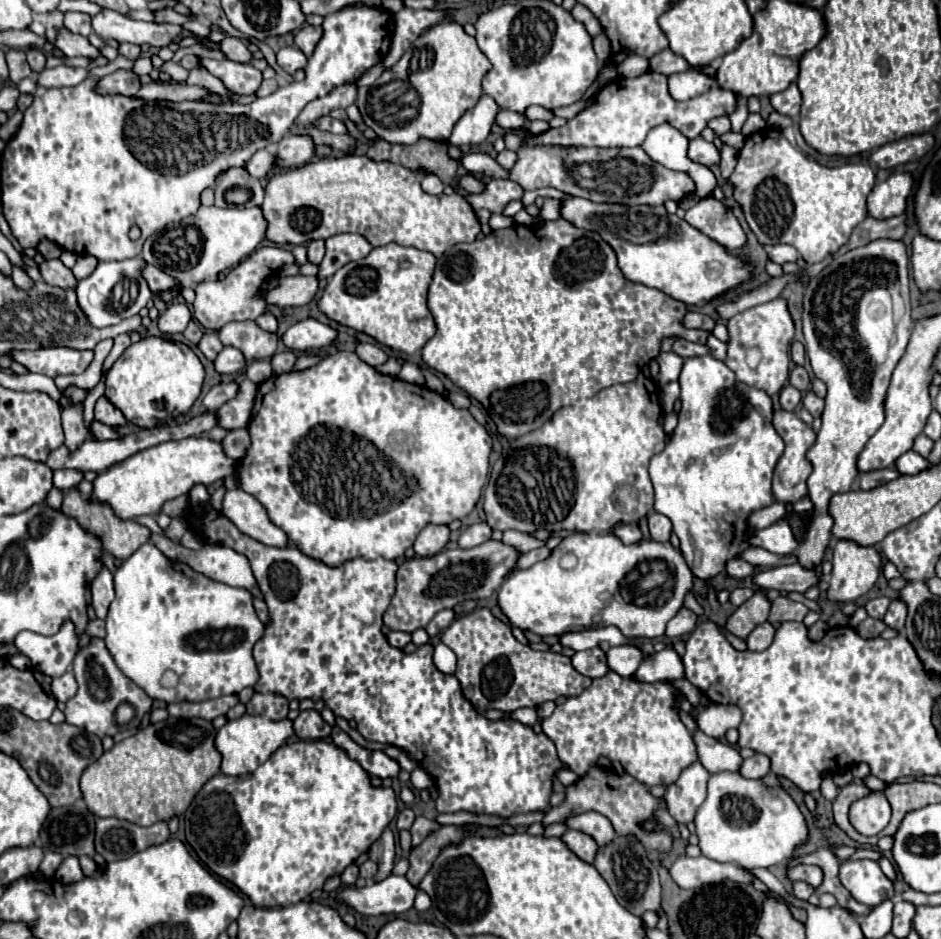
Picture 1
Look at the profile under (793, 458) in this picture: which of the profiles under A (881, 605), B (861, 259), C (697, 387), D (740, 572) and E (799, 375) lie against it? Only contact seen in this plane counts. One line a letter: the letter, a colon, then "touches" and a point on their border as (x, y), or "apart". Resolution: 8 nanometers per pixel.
A: apart
B: touches (810, 463)
C: touches (781, 455)
D: apart
E: apart

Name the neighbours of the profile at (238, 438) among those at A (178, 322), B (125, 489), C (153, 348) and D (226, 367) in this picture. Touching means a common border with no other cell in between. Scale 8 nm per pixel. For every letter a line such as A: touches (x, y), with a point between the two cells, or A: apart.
A: apart
B: touches (227, 453)
C: apart
D: apart

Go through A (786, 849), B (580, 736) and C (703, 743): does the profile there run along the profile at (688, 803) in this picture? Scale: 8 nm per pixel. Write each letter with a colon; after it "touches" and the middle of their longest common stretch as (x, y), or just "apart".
A: touches (704, 800)
B: touches (681, 772)
C: touches (704, 767)

